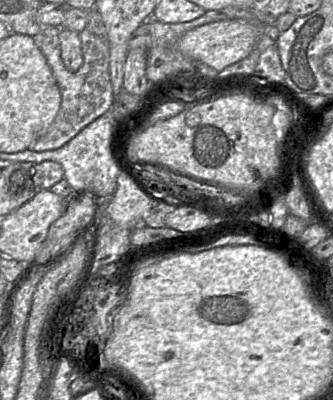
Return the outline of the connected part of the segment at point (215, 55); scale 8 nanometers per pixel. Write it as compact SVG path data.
M221 20L187 31L179 38L179 49L184 54L222 71L245 58L258 40L258 28L243 20Z

